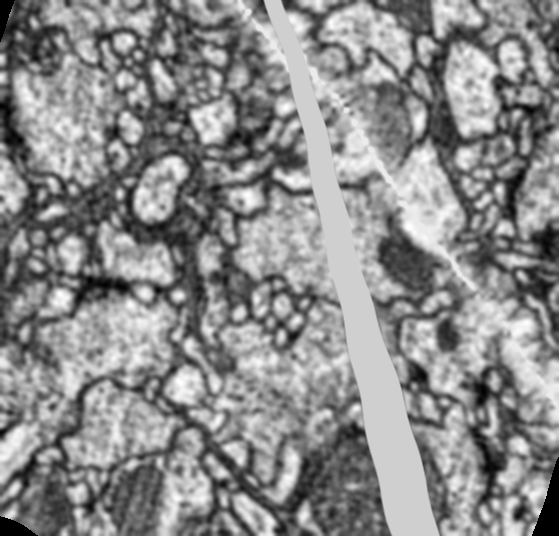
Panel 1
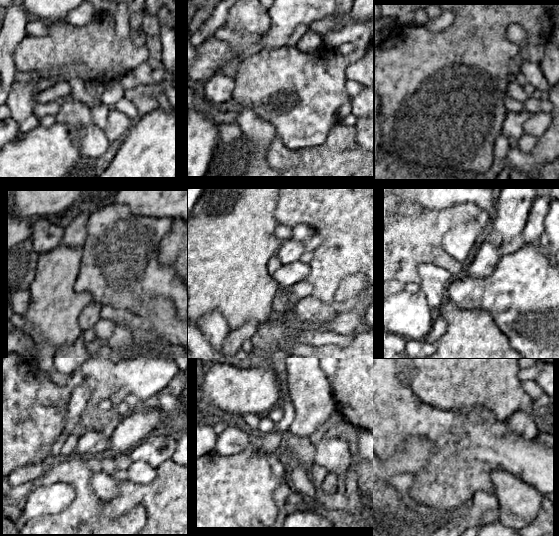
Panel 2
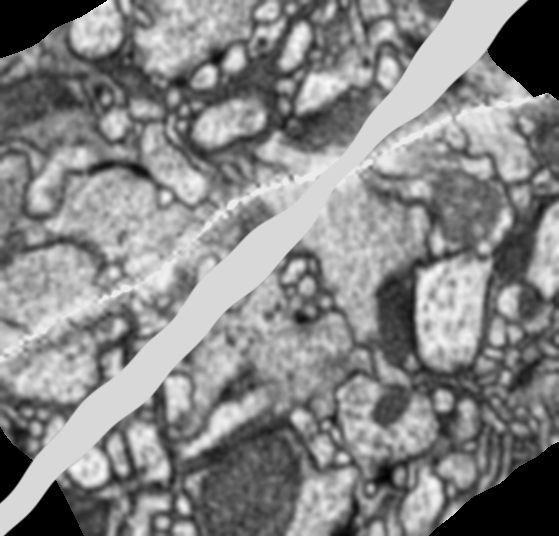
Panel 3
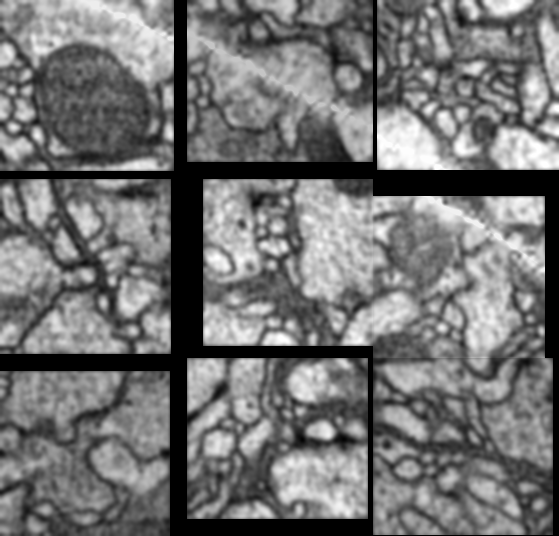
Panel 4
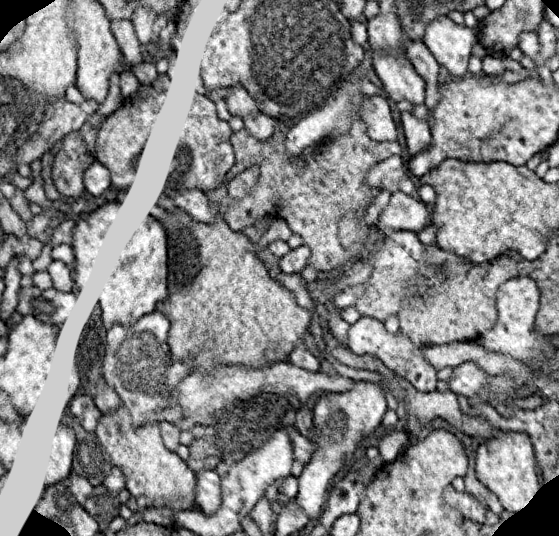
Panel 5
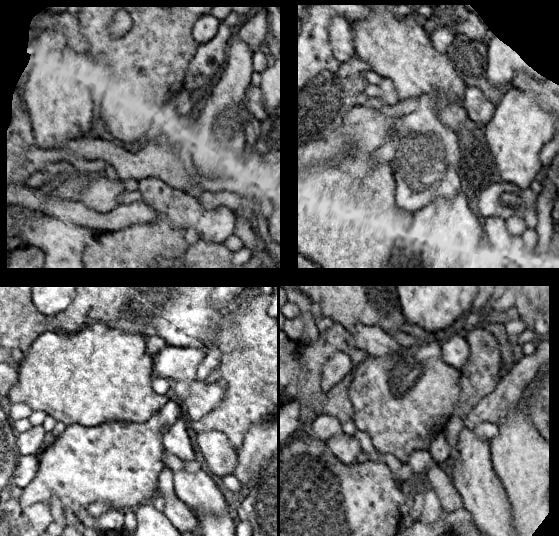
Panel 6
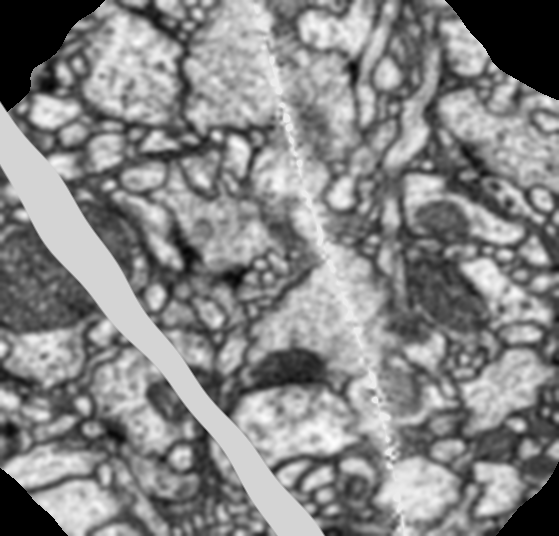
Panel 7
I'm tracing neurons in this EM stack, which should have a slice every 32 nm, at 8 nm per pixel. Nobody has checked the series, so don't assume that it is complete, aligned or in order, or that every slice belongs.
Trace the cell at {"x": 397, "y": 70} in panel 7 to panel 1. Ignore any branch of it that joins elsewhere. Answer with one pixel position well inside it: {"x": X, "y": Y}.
{"x": 70, "y": 251}

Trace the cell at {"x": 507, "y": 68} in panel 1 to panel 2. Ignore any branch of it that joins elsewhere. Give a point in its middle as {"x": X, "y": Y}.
{"x": 1, "y": 130}

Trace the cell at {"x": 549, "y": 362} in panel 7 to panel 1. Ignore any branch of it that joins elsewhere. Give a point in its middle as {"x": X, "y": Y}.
{"x": 360, "y": 26}

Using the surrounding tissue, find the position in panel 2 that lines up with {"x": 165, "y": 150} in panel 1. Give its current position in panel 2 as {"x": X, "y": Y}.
{"x": 207, "y": 396}

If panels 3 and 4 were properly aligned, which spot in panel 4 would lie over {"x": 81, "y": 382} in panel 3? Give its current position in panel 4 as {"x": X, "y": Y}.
{"x": 29, "y": 248}

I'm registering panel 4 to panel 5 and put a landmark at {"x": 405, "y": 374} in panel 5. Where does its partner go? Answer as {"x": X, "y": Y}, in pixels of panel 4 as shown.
{"x": 258, "y": 393}

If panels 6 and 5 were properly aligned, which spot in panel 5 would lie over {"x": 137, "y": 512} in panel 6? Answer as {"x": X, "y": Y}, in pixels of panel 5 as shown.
{"x": 466, "y": 71}

